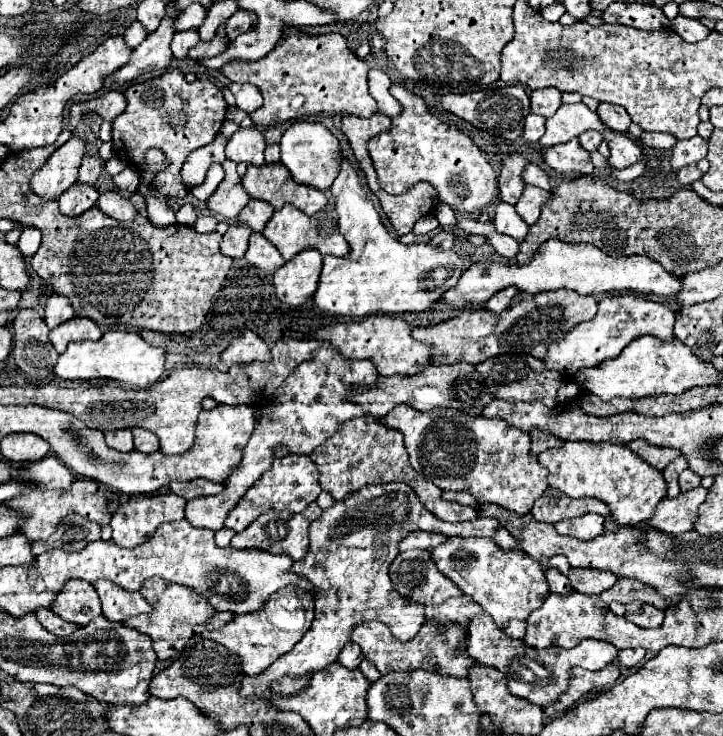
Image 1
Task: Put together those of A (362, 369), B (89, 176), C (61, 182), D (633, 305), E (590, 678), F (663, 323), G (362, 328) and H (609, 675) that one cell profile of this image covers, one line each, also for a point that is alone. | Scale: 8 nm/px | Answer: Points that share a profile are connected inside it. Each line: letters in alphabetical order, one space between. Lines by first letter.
A
B
C
D F
E H
G

